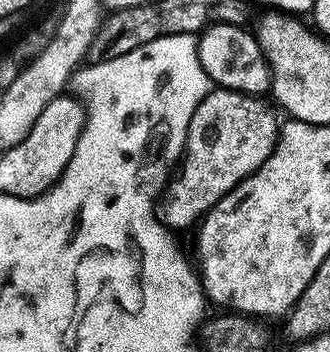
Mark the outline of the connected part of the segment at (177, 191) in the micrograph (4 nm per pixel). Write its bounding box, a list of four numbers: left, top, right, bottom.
[158,88,280,232]

